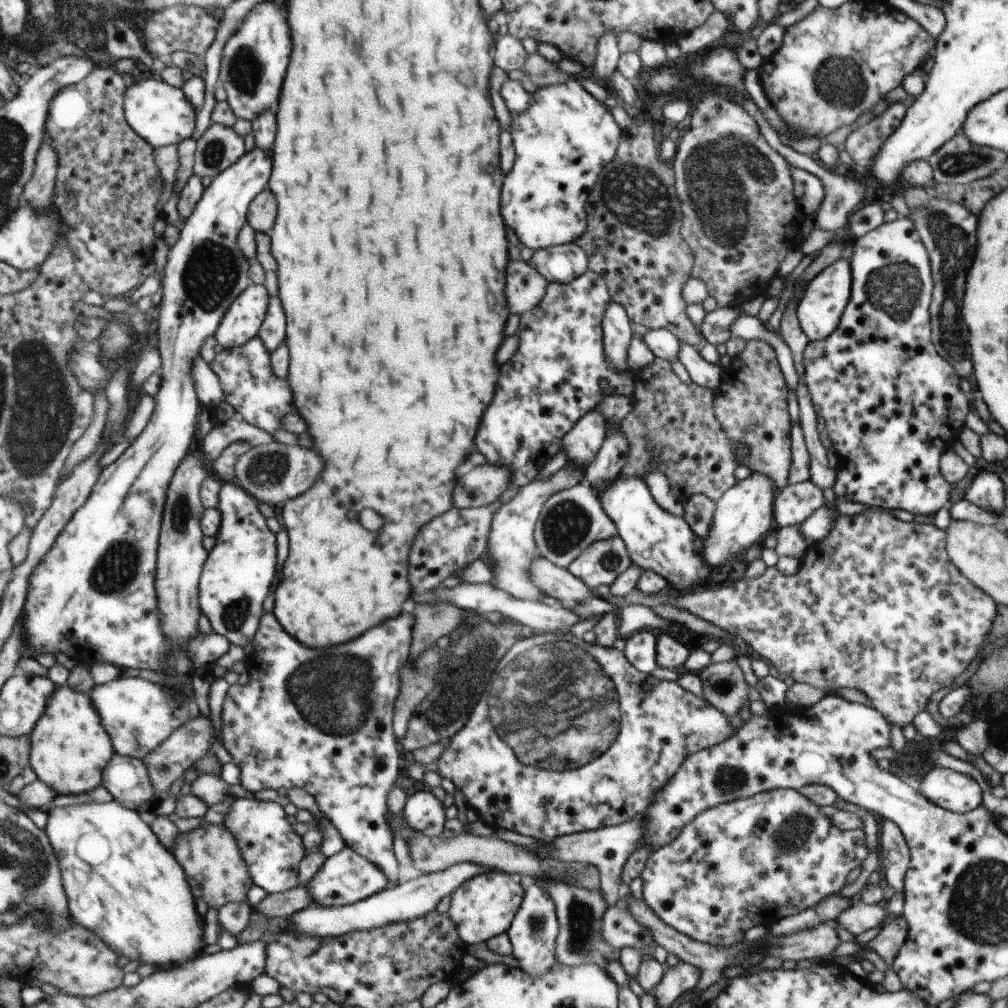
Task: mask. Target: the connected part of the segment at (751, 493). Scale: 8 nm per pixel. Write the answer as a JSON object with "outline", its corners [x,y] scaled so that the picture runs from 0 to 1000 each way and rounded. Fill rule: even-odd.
{"outline":[[[746,469],[742,474],[730,480],[716,494],[709,498],[709,508],[701,532],[697,534],[698,556],[705,563],[710,563],[724,554],[740,548],[762,530],[769,516],[766,508],[768,496],[768,478],[756,469]]]}

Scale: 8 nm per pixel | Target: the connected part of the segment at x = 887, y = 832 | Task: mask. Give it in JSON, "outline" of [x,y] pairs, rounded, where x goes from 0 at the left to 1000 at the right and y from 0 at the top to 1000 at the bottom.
{"outline":[[[883,813],[875,817],[875,827],[872,830],[870,844],[877,862],[878,874],[889,886],[896,886],[896,874],[904,853],[902,840],[893,821]]]}

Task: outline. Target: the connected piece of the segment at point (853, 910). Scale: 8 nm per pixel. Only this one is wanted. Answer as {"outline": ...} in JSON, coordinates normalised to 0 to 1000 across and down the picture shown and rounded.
{"outline":[[[853,894],[843,899],[829,911],[829,919],[845,926],[847,930],[865,921],[875,919],[880,911],[880,901],[873,897],[861,898]]]}

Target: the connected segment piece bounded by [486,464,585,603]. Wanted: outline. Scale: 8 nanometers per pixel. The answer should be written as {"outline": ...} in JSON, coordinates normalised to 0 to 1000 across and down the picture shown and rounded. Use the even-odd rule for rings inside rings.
{"outline":[[[563,460],[544,476],[529,476],[519,482],[508,496],[498,500],[491,507],[486,528],[486,542],[483,543],[482,548],[483,560],[488,565],[488,577],[486,577],[488,581],[492,581],[494,585],[500,585],[508,593],[539,598],[539,592],[543,588],[528,576],[528,569],[524,567],[528,556],[535,551],[531,537],[531,523],[534,522],[534,516],[542,503],[543,496],[553,488],[580,478],[579,468],[577,463],[571,464]]]}

